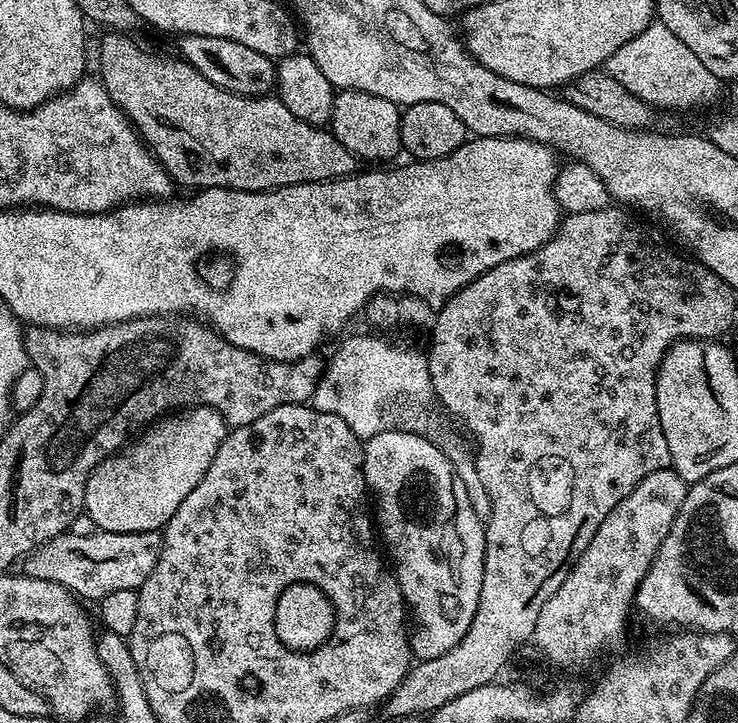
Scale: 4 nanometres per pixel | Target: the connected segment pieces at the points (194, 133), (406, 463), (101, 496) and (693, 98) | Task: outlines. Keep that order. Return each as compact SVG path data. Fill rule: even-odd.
M108 32L105 37L98 45L98 79L106 94L110 94L112 101L121 108L125 118L147 144L149 152L172 175L177 185L192 188L188 190L232 188L236 192L271 192L295 184L341 180L357 171L357 157L346 150L331 131L302 122L302 118L294 118L275 95L239 96L230 90L222 90L222 86L214 86L214 82L202 78L202 74L182 58L159 56L156 52L139 48L131 35Z
M379 432L363 441L364 477L374 501L374 520L383 543L384 540L388 543L387 555L390 560L392 555L394 575L404 595L407 611L411 619L412 616L416 619L416 628L414 624L410 636L410 652L417 661L438 658L462 642L478 610L484 573L485 521L474 514L470 494L466 494L466 486L448 460L447 451L432 442L429 437L413 432Z
M192 406L161 419L148 431L141 440L133 439L123 450L101 460L86 482L84 512L101 532L163 529L174 510L182 506L182 498L202 482L230 428L213 408Z
M654 22L642 30L630 42L618 46L614 54L609 58L606 71L634 98L642 98L651 108L663 110L663 108L700 108L703 104L708 104L716 95L722 92L722 82L710 70L706 70L706 65L702 63L702 58L678 38L678 34L673 34L666 30L666 26L659 22Z

